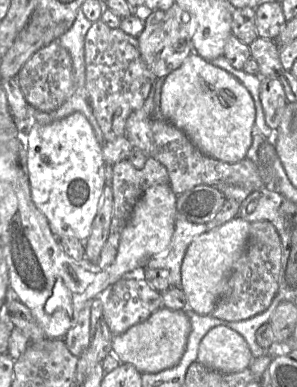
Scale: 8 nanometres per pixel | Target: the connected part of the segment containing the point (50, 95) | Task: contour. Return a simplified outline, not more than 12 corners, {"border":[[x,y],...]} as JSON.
{"border":[[58,40],[36,51],[16,80],[42,112],[73,94],[72,61]]}

